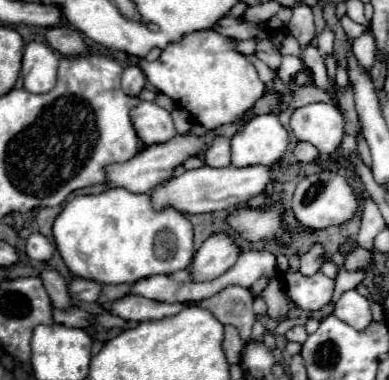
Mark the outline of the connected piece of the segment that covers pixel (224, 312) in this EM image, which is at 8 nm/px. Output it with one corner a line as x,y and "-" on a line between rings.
231,285
229,289
223,289
215,293
213,297
207,297
197,303
197,307
207,309
213,313
213,317
221,325
233,325
243,343
249,343
251,339
251,327
255,323
255,313
253,313
253,297
249,289

